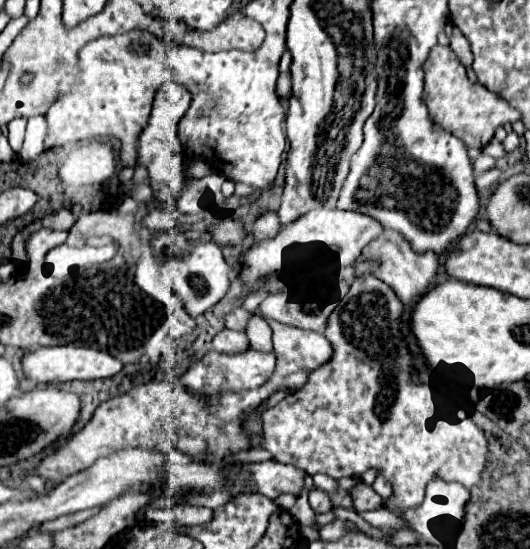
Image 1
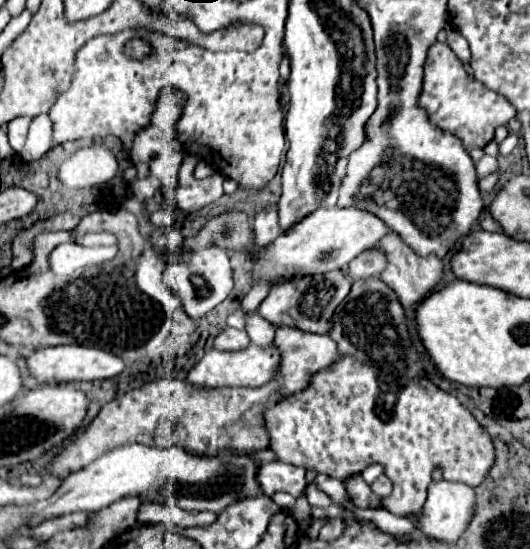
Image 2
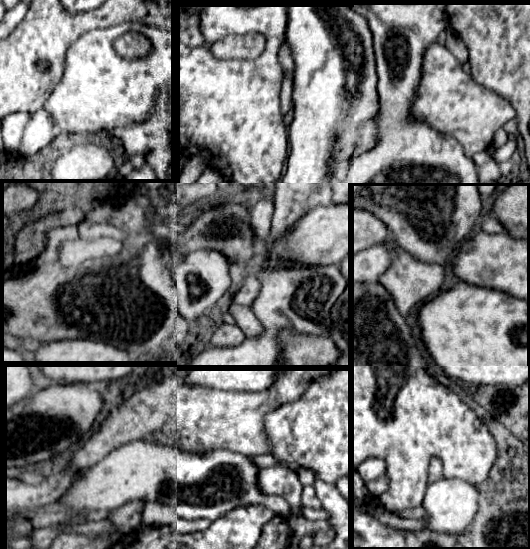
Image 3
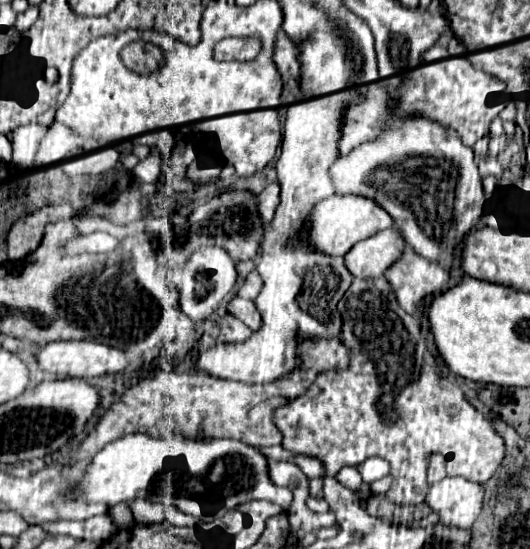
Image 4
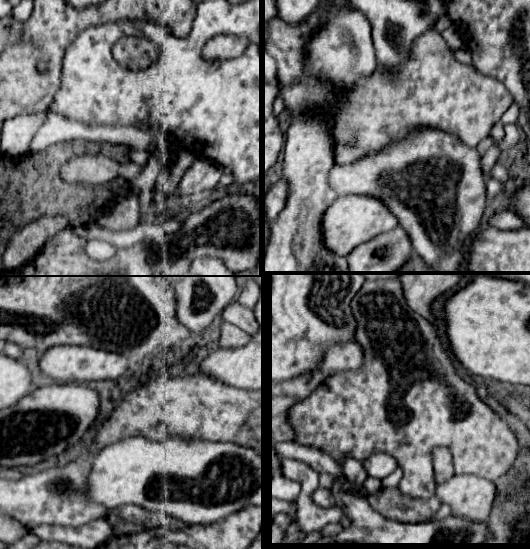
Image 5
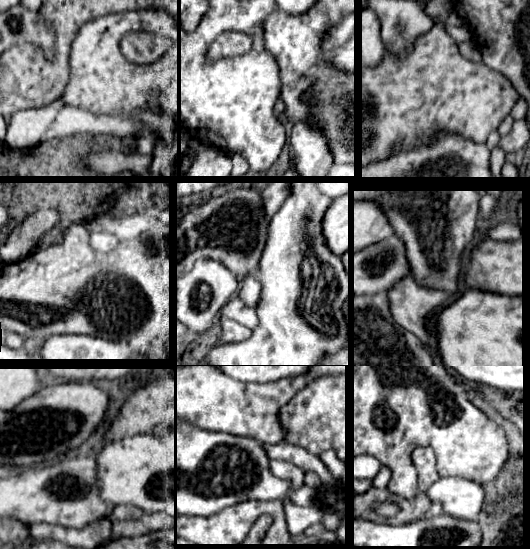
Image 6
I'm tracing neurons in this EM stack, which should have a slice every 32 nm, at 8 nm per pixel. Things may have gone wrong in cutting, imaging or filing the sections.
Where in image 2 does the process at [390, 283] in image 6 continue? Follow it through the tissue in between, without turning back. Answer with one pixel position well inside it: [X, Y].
[368, 263]

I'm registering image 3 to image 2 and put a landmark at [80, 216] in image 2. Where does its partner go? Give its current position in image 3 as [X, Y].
[84, 210]

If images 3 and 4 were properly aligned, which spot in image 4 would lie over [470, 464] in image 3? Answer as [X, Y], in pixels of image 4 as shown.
[472, 463]

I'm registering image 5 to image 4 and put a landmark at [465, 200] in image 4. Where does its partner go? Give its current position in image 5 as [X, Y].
[467, 201]

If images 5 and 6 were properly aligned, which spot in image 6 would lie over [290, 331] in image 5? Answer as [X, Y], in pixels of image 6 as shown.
[277, 336]

